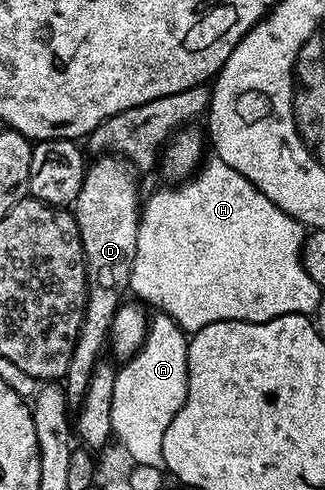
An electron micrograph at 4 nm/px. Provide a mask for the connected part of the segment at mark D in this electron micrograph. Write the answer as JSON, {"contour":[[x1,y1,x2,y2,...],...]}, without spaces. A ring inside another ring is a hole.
{"contour":[[100,154,93,160,96,161,93,164,91,161,85,167,82,190,78,190,74,205,86,262,86,310,82,318,82,330,78,330,78,342,74,342,74,354,70,354,70,366,66,366,62,381,63,390,72,406,82,402,86,386,90,386,90,374,94,374,94,366,102,358,109,343,115,312,129,295,142,211,142,196,136,193,138,176,128,161,111,154]]}

